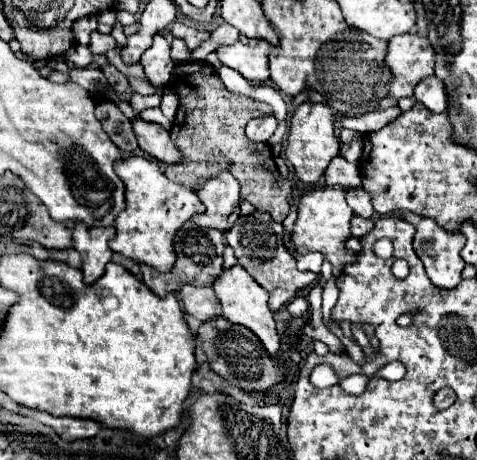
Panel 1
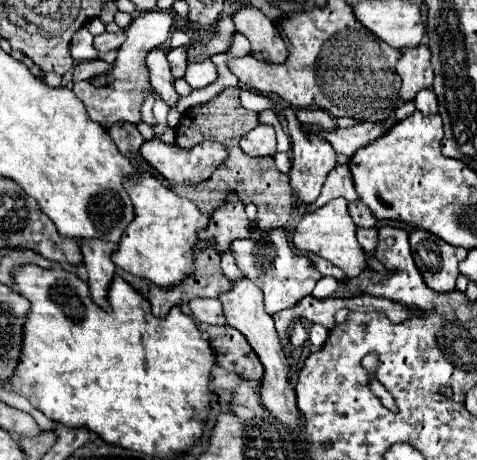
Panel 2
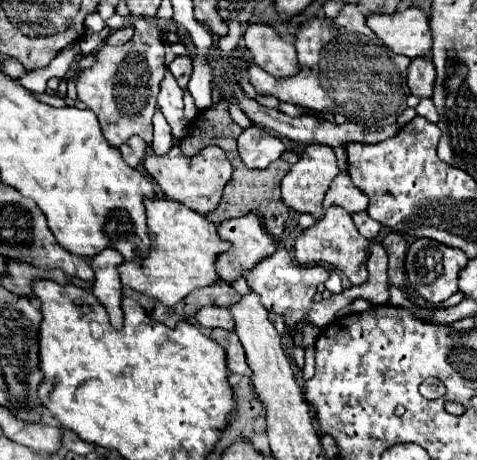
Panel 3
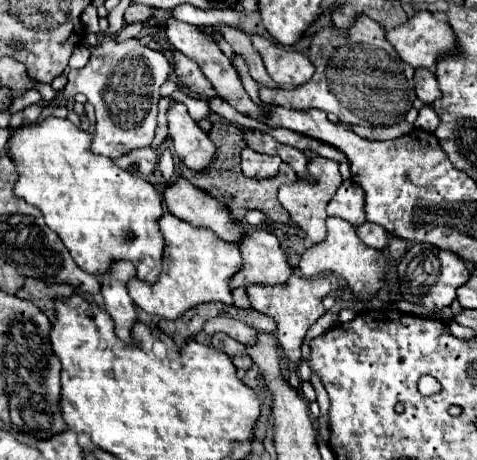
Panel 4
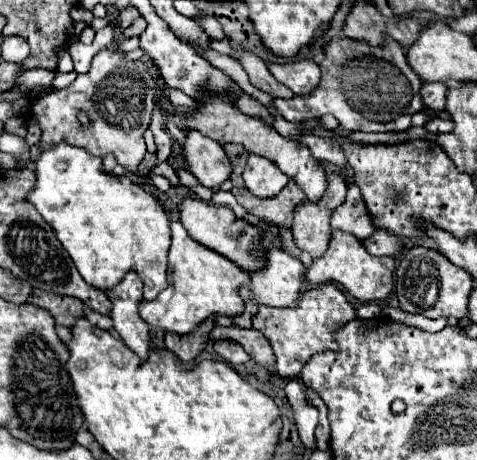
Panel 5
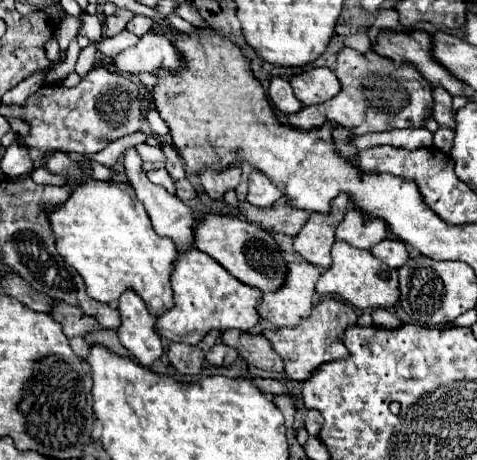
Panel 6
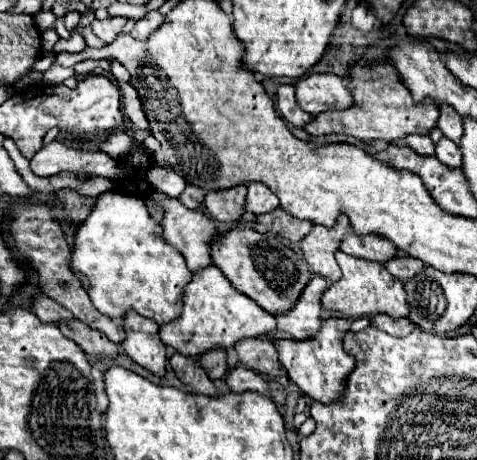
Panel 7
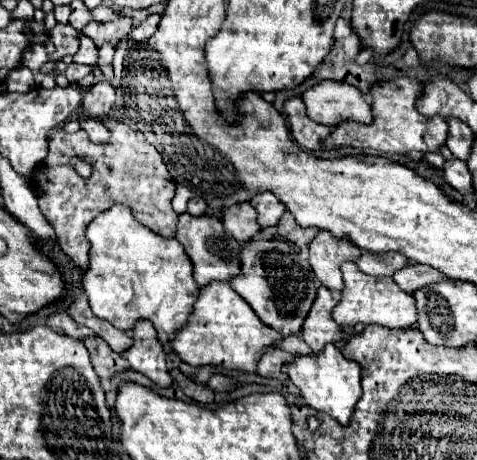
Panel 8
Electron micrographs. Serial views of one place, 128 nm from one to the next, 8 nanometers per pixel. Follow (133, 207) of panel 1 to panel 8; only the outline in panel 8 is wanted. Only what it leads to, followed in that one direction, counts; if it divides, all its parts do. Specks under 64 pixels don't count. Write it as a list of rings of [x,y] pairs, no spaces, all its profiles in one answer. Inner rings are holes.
[[[212,282],[208,288],[200,288],[200,296],[194,304],[188,324],[170,342],[174,352],[190,366],[214,366],[222,370],[256,372],[260,356],[276,346],[282,336],[262,324],[262,320],[248,308],[228,282]]]

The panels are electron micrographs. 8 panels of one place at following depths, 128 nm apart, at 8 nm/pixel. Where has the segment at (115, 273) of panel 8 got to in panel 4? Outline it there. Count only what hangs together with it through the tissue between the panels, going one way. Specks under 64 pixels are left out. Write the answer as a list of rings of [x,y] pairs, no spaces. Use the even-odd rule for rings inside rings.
[[[50,116],[38,126],[20,126],[16,130],[10,130],[10,134],[10,152],[20,174],[14,192],[44,214],[46,224],[60,236],[74,262],[84,272],[106,274],[110,272],[110,266],[114,262],[130,260],[138,270],[138,278],[142,282],[154,284],[162,272],[164,252],[164,238],[158,226],[158,218],[164,214],[164,210],[162,196],[156,192],[156,188],[140,176],[128,174],[126,170],[118,168],[112,160],[92,154],[92,134],[84,134],[70,120]]]

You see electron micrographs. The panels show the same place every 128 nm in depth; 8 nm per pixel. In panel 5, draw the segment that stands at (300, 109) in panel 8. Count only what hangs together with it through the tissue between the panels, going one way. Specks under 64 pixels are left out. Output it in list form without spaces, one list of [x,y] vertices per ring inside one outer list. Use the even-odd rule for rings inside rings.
[[[242,52],[240,64],[242,64],[244,70],[248,72],[250,82],[252,82],[256,88],[272,94],[274,98],[292,98],[292,96],[294,96],[292,90],[286,88],[284,84],[280,84],[280,82],[268,72],[268,66],[266,66],[258,56],[254,56],[252,52]]]

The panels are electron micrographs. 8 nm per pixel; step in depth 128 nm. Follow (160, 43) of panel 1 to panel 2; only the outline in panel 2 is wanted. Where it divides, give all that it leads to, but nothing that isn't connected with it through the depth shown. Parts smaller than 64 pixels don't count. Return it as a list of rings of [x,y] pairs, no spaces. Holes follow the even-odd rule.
[[[152,50],[148,54],[148,70],[150,70],[150,80],[152,80],[152,88],[158,94],[158,98],[162,98],[170,108],[176,106],[178,102],[178,92],[174,90],[174,76],[170,72],[166,54],[162,50]]]

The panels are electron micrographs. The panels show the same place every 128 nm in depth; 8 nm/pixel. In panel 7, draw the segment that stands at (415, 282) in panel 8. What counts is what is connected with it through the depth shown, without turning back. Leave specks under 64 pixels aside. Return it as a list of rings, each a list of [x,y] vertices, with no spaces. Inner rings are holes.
[[[398,256],[396,260],[388,260],[386,270],[394,278],[398,278],[400,282],[406,282],[406,280],[414,278],[418,272],[422,272],[424,264],[422,264],[422,260],[416,260],[416,258],[410,258],[410,256]]]

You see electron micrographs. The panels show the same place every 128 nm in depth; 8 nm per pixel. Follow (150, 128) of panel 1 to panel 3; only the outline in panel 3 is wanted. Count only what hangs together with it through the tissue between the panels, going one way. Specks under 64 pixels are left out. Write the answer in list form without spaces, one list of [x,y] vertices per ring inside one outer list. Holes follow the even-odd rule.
[[[174,146],[166,156],[156,156],[156,154],[146,156],[144,168],[158,182],[158,186],[162,188],[162,192],[168,200],[180,202],[186,208],[190,208],[202,216],[216,210],[216,204],[220,202],[220,196],[222,196],[222,188],[232,176],[232,166],[230,166],[228,158],[224,156],[224,152],[220,152],[220,148],[214,148],[214,146],[204,148],[194,158],[182,156],[180,148]]]

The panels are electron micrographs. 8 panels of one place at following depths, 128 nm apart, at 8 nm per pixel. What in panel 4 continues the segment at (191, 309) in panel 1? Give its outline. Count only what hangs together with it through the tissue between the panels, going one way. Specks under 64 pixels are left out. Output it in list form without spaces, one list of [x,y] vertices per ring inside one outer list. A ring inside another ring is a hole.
[[[218,316],[216,320],[208,320],[208,324],[204,326],[204,332],[210,336],[216,332],[224,332],[242,344],[256,344],[256,330],[252,330],[250,326],[246,326],[244,322],[238,322],[234,318]]]

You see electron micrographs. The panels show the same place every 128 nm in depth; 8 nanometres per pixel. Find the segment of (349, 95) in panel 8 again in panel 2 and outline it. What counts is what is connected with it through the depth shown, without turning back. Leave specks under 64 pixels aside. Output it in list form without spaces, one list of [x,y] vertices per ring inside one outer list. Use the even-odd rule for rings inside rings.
[[[240,8],[232,16],[236,30],[242,32],[250,44],[252,54],[264,62],[272,64],[284,64],[288,58],[288,48],[284,42],[284,36],[278,26],[274,26],[272,20],[268,20],[258,8]]]

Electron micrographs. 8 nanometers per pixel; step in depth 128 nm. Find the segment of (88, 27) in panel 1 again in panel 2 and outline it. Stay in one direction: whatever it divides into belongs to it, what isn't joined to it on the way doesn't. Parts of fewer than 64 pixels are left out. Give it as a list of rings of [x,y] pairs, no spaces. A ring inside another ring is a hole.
[[[80,28],[72,42],[70,42],[70,56],[76,60],[76,62],[82,62],[82,60],[96,60],[98,54],[96,50],[92,48],[92,34],[88,32],[88,28]]]

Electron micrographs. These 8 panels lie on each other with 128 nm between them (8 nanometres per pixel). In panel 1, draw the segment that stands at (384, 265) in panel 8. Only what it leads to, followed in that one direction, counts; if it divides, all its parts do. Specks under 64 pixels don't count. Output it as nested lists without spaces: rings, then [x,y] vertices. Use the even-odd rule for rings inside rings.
[[[336,156],[324,174],[326,186],[340,186],[344,190],[360,186],[360,172],[356,164],[346,162],[342,156]]]

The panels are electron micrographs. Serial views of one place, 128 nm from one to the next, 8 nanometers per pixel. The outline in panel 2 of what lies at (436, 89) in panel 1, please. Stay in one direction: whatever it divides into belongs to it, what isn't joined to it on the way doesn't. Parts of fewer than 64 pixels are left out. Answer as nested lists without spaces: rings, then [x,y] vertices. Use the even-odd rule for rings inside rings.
[[[422,90],[416,94],[414,98],[414,106],[416,110],[424,112],[424,114],[438,114],[438,102],[432,90]]]

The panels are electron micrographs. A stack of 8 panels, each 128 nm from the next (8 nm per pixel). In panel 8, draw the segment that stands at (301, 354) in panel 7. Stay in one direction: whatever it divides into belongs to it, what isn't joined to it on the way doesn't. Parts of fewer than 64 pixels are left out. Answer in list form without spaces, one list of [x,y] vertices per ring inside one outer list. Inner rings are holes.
[[[328,344],[320,354],[298,356],[292,364],[284,366],[284,372],[300,388],[308,406],[312,406],[318,412],[330,414],[334,420],[338,420],[340,426],[350,424],[350,416],[354,412],[354,406],[362,396],[360,366],[352,360],[346,360],[334,344]]]

